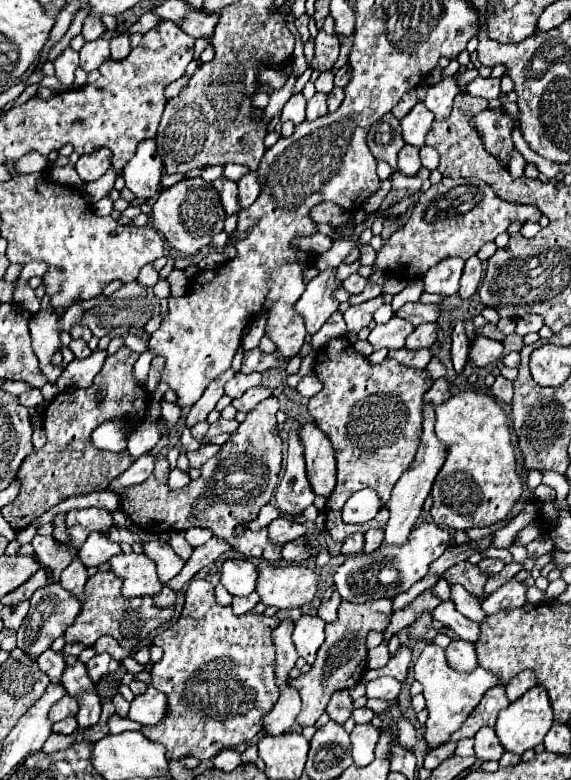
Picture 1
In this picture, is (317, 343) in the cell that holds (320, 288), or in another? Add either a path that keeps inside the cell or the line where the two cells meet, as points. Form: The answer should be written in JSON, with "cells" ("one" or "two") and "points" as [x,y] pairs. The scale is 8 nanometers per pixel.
{"cells":"two","points":[[312,335],[315,335],[328,322],[328,319],[330,319],[330,317],[336,311],[339,310]]}

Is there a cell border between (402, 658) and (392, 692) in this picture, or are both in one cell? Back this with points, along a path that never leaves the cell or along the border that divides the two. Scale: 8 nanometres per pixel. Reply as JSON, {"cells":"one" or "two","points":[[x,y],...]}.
{"cells":"two","points":[[364,683],[366,681],[374,680],[378,677],[383,676],[388,676],[403,682]]}

